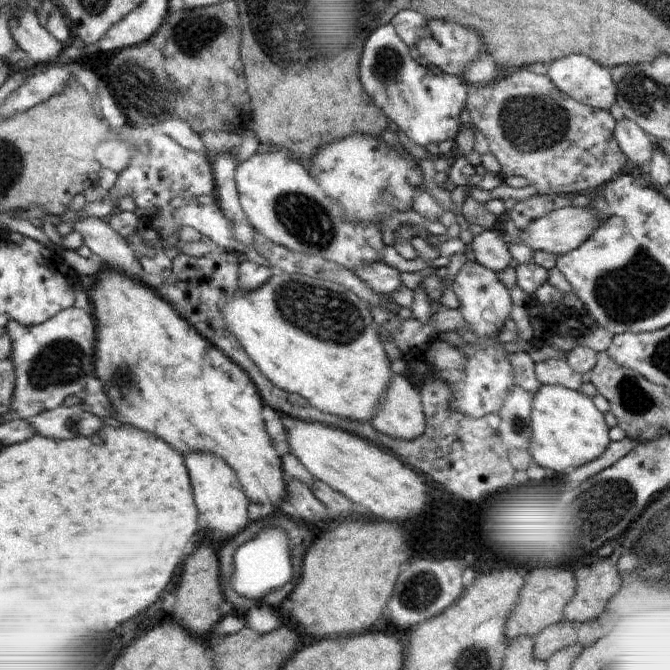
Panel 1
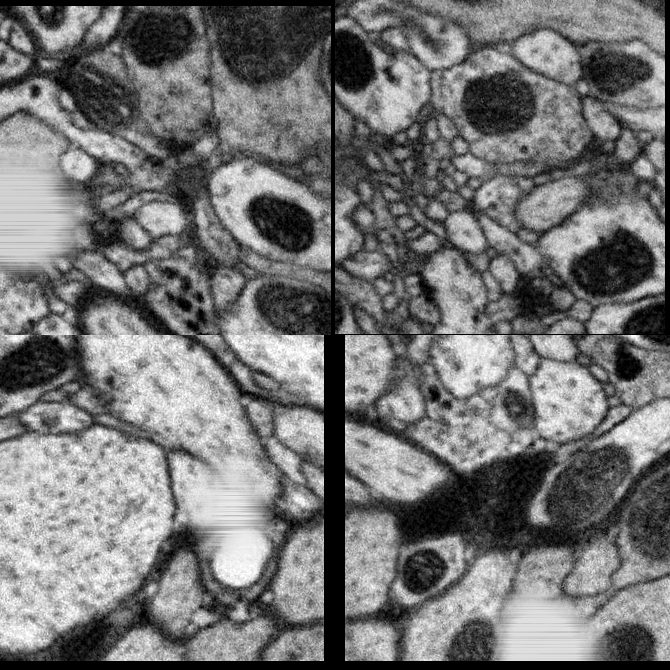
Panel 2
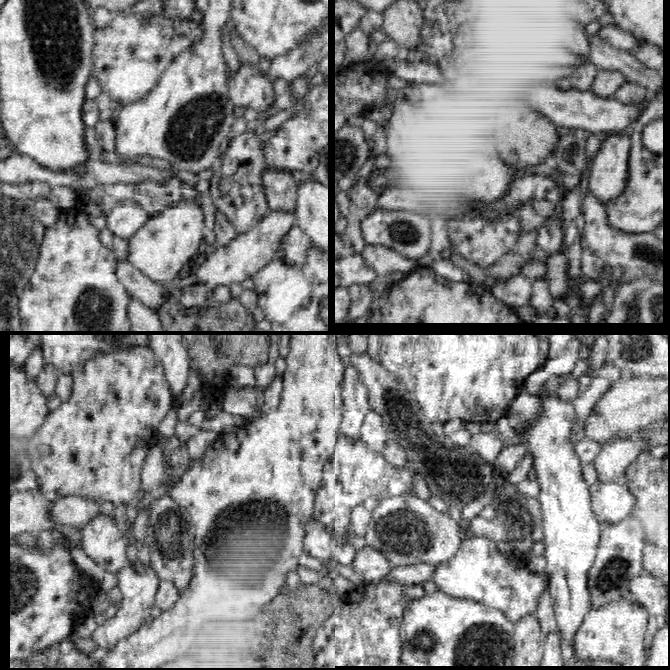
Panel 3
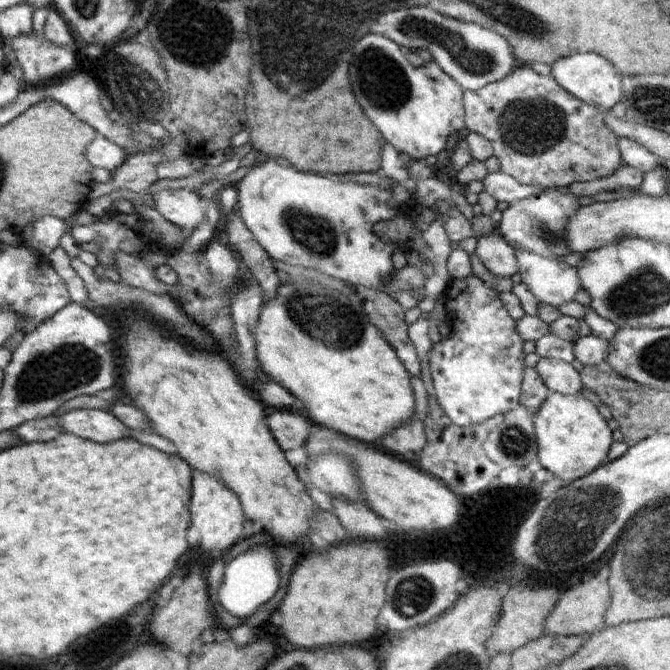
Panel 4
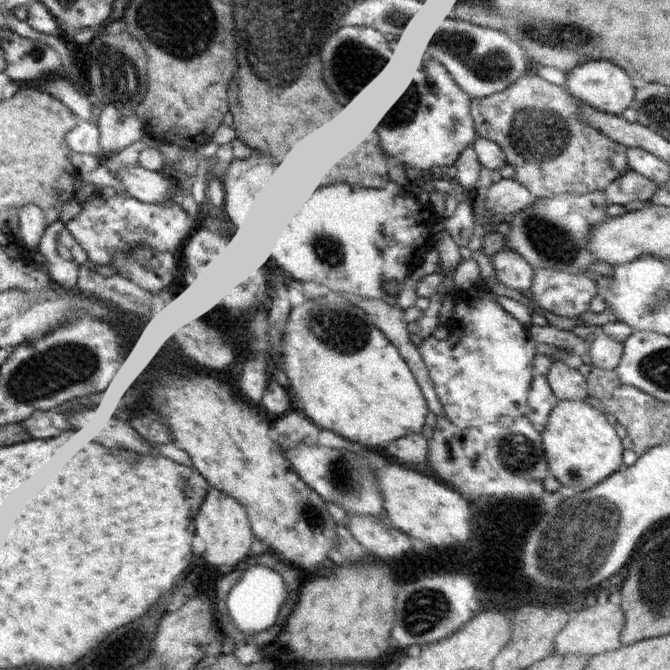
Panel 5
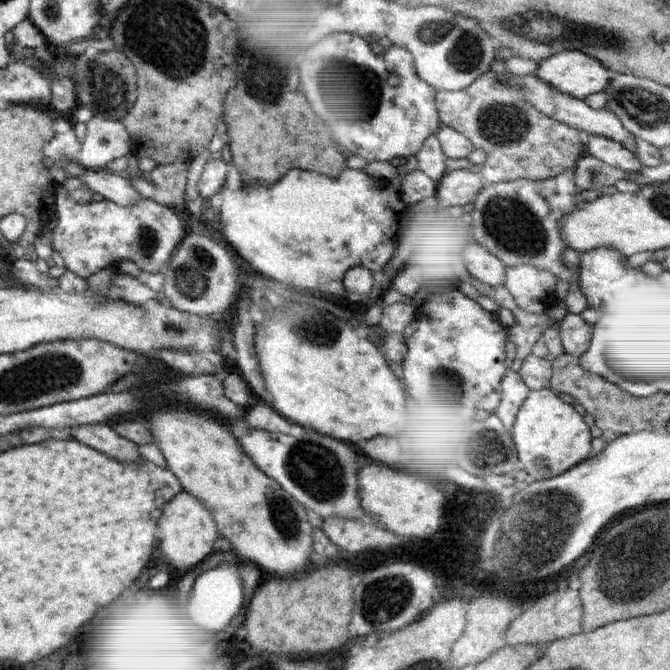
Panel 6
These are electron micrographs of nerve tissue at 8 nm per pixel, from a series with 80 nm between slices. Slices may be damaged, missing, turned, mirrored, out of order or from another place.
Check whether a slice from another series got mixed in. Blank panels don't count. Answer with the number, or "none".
3

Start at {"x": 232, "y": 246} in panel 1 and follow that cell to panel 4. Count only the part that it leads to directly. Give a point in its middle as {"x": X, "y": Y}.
{"x": 183, "y": 208}

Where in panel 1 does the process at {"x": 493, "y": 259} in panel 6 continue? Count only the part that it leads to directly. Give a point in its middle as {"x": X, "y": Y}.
{"x": 490, "y": 250}

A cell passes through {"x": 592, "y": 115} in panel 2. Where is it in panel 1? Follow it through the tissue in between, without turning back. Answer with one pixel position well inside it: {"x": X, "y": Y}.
{"x": 638, "y": 146}

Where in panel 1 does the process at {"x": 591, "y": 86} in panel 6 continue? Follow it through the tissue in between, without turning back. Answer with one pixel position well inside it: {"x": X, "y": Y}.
{"x": 577, "y": 76}

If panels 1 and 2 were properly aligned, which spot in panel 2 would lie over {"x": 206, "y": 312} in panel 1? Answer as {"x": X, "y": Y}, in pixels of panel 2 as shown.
{"x": 184, "y": 316}

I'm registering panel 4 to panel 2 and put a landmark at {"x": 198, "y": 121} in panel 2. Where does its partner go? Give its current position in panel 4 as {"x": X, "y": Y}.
{"x": 230, "y": 118}

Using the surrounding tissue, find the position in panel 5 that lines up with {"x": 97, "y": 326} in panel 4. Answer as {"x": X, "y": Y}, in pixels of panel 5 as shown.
{"x": 91, "y": 322}

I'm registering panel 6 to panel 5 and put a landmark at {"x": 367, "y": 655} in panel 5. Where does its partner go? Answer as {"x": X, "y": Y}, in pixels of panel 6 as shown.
{"x": 331, "y": 641}

